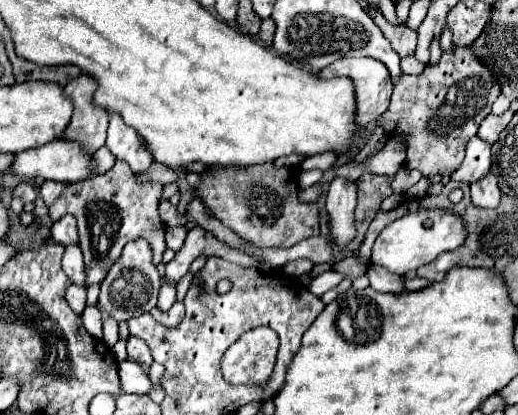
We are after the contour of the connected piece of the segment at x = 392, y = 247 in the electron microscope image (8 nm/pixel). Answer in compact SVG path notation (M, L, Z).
M419 208L415 212L405 214L403 218L391 222L387 228L381 230L373 244L371 262L385 266L387 270L405 276L409 270L417 270L433 262L441 252L459 248L467 238L467 226L459 214L447 208Z

